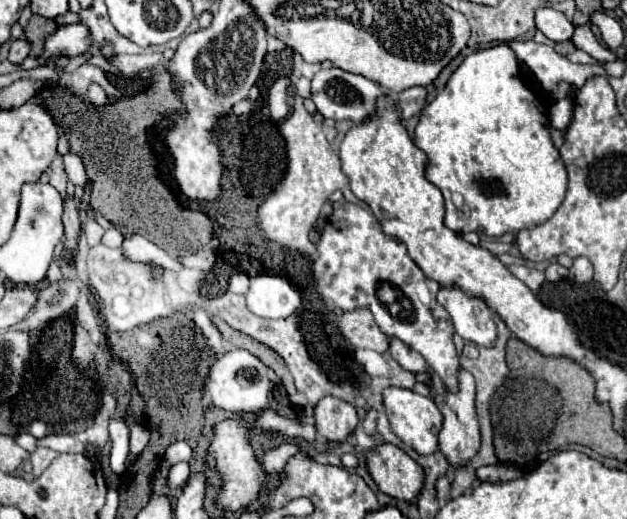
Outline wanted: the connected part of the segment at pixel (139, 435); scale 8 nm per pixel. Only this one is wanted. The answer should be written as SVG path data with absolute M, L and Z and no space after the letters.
M136 424L130 430L130 454L140 454L146 448L150 439L150 432L145 427Z

